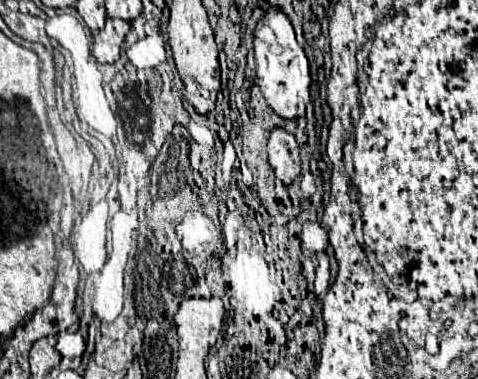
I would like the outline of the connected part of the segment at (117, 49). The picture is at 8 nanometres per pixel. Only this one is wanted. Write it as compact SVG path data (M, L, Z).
M107 18L105 28L93 38L93 56L97 62L115 64L121 58L121 44L123 44L123 32L117 30L115 22Z

